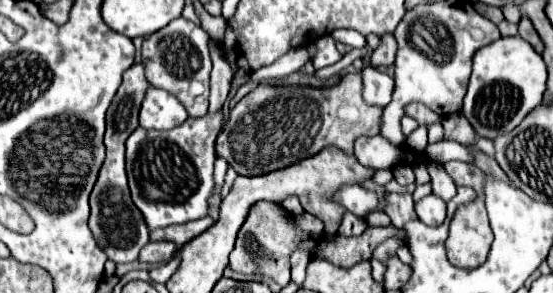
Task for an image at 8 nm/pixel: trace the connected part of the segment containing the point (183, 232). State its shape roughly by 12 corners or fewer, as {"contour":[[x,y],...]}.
{"contour":[[213,219],[187,221],[151,231],[151,241],[183,247],[201,235]]}

